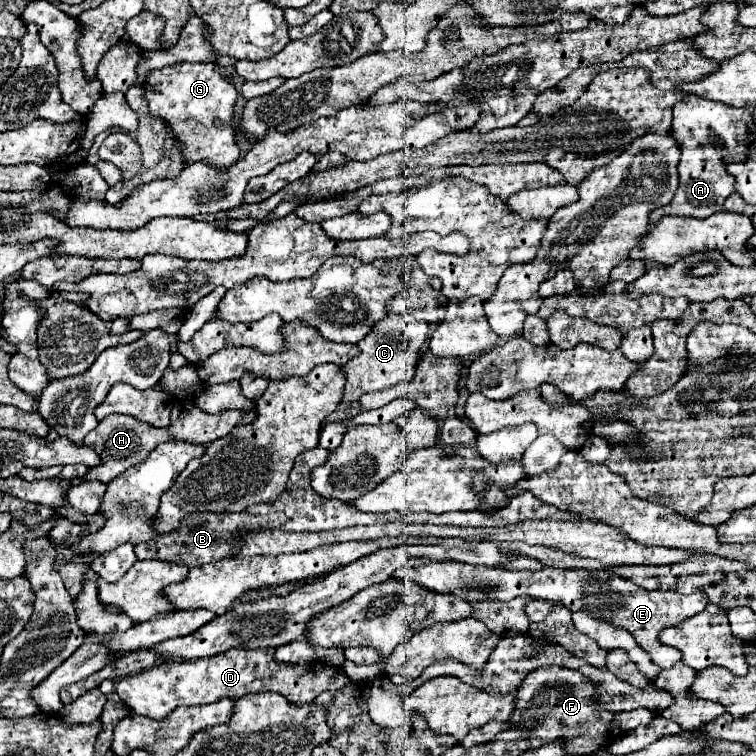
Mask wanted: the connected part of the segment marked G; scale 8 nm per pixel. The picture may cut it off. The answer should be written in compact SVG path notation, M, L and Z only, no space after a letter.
M180 62L160 70L150 70L142 88L146 92L150 112L168 122L170 132L174 132L182 150L186 150L186 164L202 160L210 166L224 168L238 160L240 150L232 128L238 90L216 72L214 62Z

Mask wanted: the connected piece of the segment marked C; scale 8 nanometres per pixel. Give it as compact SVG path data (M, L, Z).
M388 312L386 318L376 322L374 328L358 342L360 356L342 366L342 372L346 376L342 402L350 404L356 402L366 392L384 390L398 382L412 380L420 350L424 348L428 338L430 338L430 326L426 322L416 322L414 318L410 318L410 314Z

